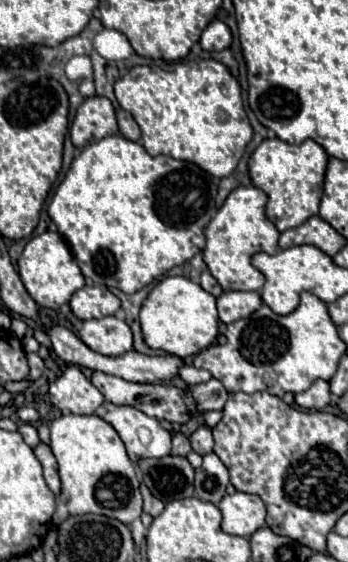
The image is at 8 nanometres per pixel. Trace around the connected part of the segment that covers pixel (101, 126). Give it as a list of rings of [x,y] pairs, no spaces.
[[[92,96],[78,106],[70,126],[70,140],[76,148],[84,148],[90,142],[98,142],[116,132],[118,124],[112,102],[102,96]]]

